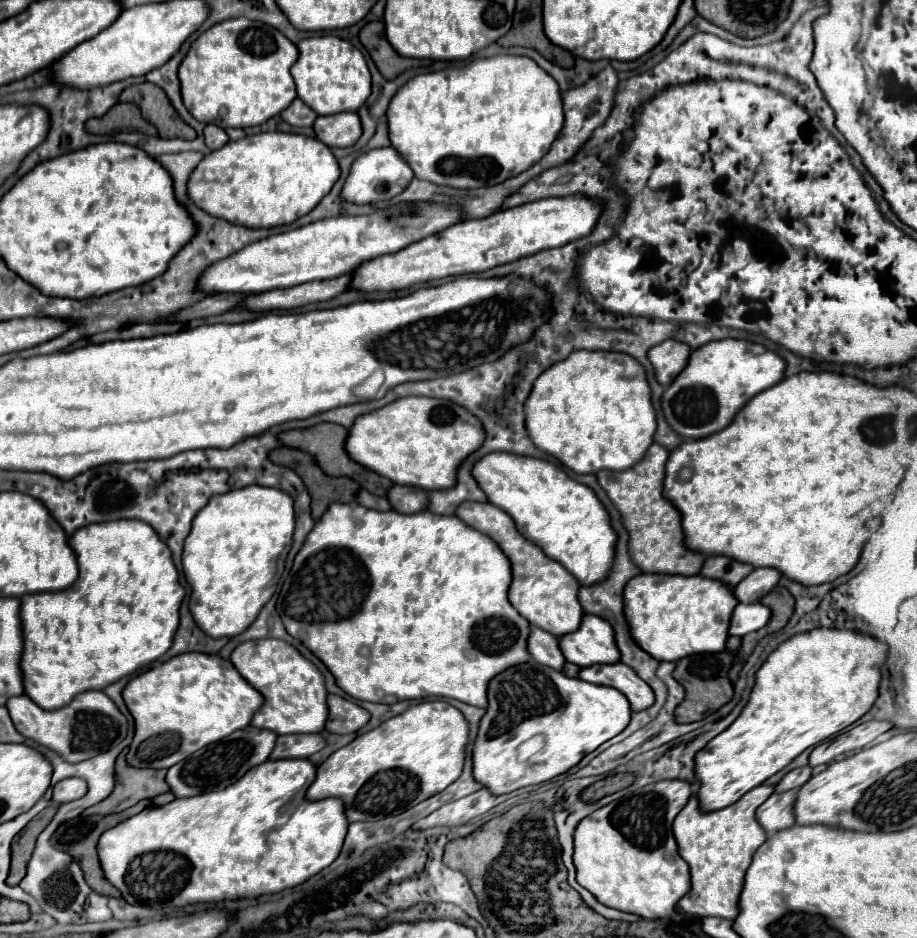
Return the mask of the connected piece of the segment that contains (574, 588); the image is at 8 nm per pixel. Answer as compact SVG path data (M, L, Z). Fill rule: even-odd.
M463 502L457 508L457 516L471 528L487 534L491 540L495 540L505 556L513 564L513 584L509 588L509 602L533 624L533 626L547 626L543 628L549 634L555 636L565 636L575 632L581 626L581 620L585 616L577 592L581 584L575 580L573 574L569 574L559 562L551 560L541 552L541 548L533 546L529 540L525 540L519 530L515 528L515 522L497 506L485 502Z

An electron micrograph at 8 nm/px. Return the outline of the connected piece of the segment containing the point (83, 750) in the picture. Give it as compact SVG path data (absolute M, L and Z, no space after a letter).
M89 690L81 696L75 696L71 704L59 710L43 710L29 696L13 696L7 700L7 710L15 728L29 740L35 740L41 746L47 746L59 752L69 762L81 762L97 756L103 750L109 750L113 744L119 744L129 734L129 722L115 702L101 690Z

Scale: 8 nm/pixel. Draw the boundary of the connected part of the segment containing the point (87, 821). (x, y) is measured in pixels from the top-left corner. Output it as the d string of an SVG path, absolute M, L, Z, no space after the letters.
M143 800L143 802L135 804L133 808L123 810L123 812L119 812L119 814L109 814L109 816L79 816L79 818L73 818L73 820L65 822L65 824L63 824L55 834L53 834L51 842L53 842L53 846L55 846L55 848L59 848L59 846L61 846L61 850L69 852L69 854L71 854L71 856L81 864L81 868L83 868L83 872L85 872L85 880L87 880L87 884L89 884L95 892L99 892L99 894L103 894L103 896L119 898L119 896L121 896L121 892L119 892L113 884L109 884L109 880L105 878L103 868L101 868L101 864L99 864L99 856L97 856L97 842L99 842L99 836L101 836L105 830L109 830L109 828L113 828L113 826L117 826L117 824L125 822L127 818L131 818L131 816L139 814L141 810L149 808L151 804L153 804L151 800Z

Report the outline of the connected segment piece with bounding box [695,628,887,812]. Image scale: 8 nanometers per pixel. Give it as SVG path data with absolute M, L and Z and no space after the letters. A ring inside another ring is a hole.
M819 628L783 642L757 670L755 688L739 718L695 754L695 782L699 786L695 794L699 808L703 812L715 812L735 804L743 794L783 770L803 750L817 746L825 738L857 722L877 700L881 666L885 664L885 658L887 646L881 640L849 630Z

